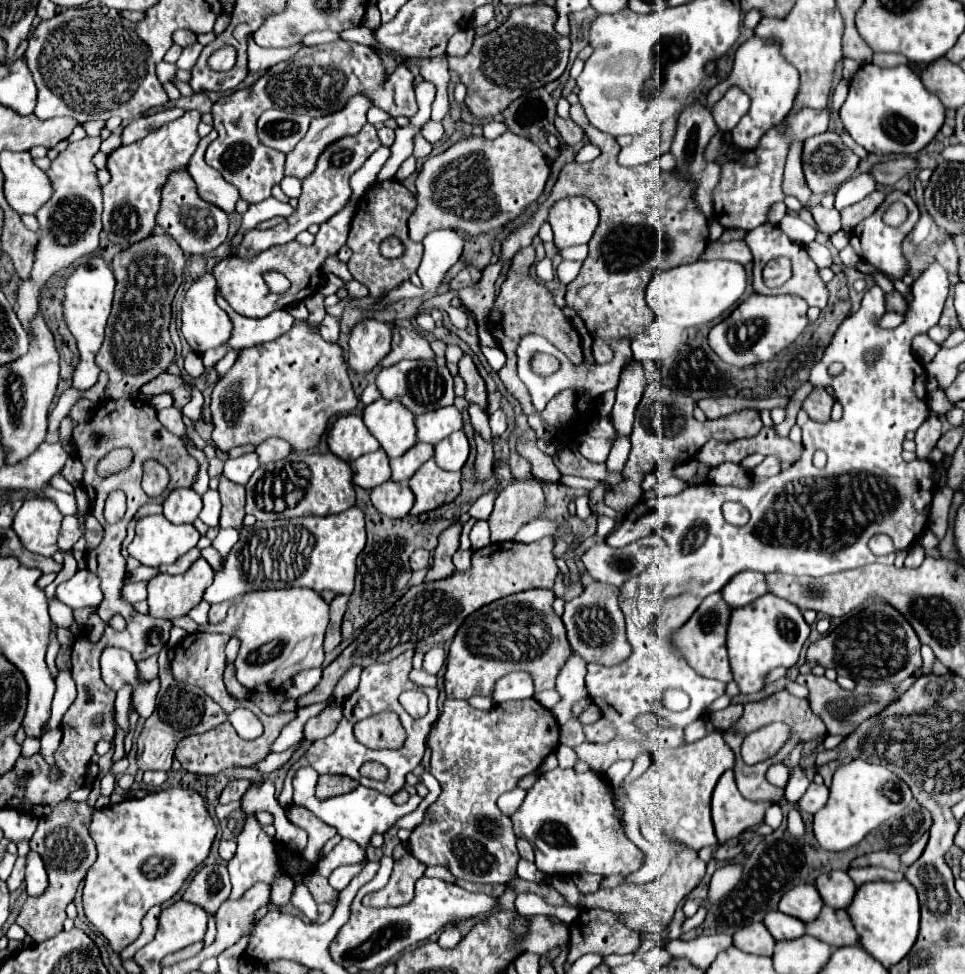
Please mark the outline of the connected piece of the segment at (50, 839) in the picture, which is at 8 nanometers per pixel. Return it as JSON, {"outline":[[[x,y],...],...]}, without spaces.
{"outline":[[[64,800],[62,804],[54,806],[48,816],[42,816],[38,822],[38,828],[30,840],[30,848],[38,852],[44,860],[48,872],[48,888],[42,896],[28,896],[16,918],[16,924],[24,928],[24,932],[34,942],[48,940],[62,930],[62,924],[66,920],[66,906],[74,900],[80,880],[86,876],[88,868],[96,860],[96,846],[88,834],[92,812],[94,810],[86,802]]]}

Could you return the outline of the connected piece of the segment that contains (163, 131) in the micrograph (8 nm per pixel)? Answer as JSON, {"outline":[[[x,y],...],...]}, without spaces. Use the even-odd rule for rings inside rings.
{"outline":[[[190,110],[182,118],[150,132],[144,140],[138,140],[130,146],[120,146],[108,158],[110,182],[102,186],[104,194],[104,212],[102,224],[110,242],[126,248],[148,236],[156,228],[156,214],[160,210],[160,192],[166,184],[170,172],[186,170],[192,152],[198,146],[196,126],[200,124],[200,112]]]}

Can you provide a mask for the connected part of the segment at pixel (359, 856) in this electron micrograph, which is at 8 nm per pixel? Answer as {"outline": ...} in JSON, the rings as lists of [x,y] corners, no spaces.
{"outline":[[[344,838],[340,840],[340,844],[336,844],[336,848],[324,858],[318,862],[316,866],[316,872],[320,876],[330,876],[334,868],[338,866],[346,866],[346,864],[360,864],[362,860],[366,860],[366,852],[364,848],[360,848],[358,844],[354,844],[352,840]]]}

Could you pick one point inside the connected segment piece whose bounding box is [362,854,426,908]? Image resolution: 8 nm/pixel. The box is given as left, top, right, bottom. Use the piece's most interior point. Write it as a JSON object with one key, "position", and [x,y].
{"position":[400,889]}

